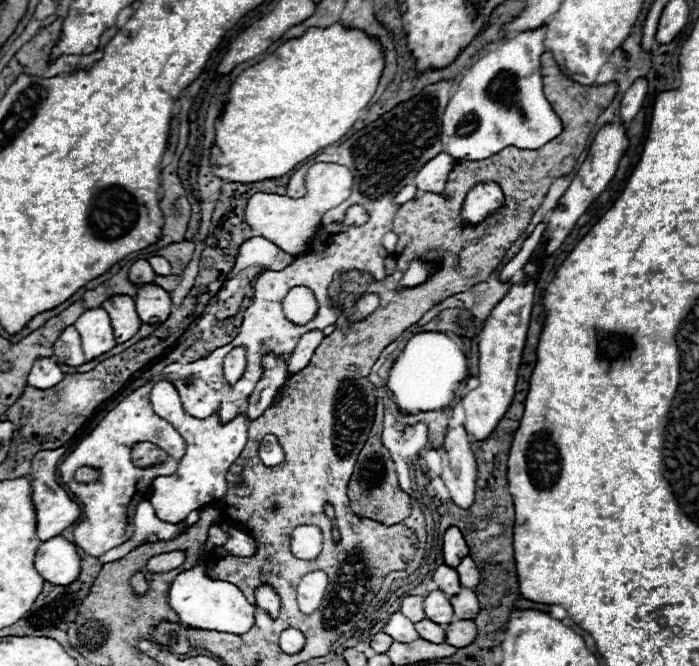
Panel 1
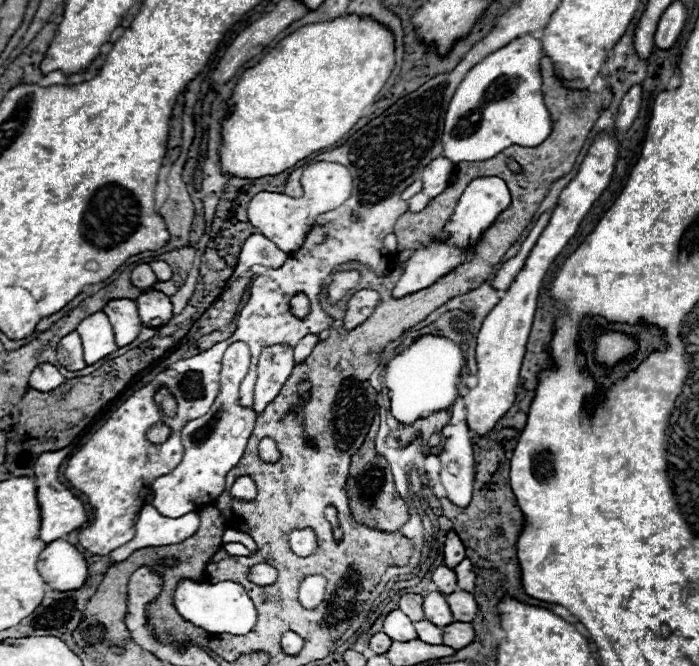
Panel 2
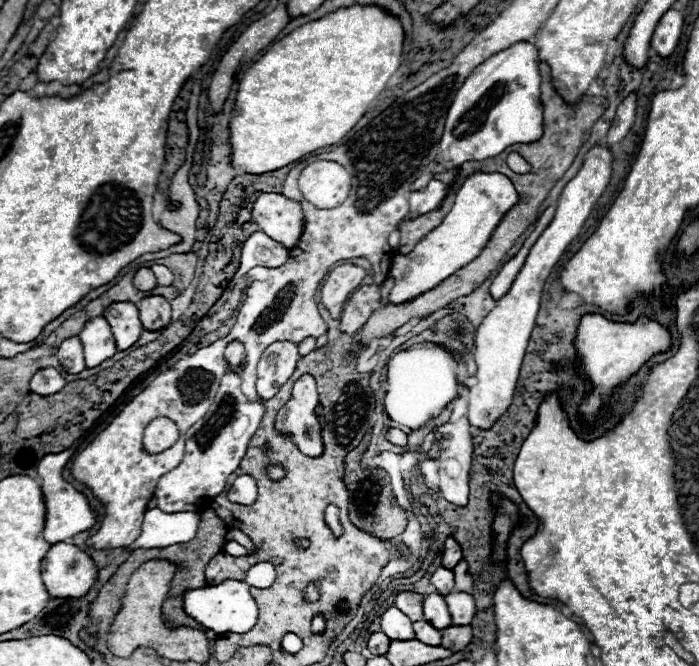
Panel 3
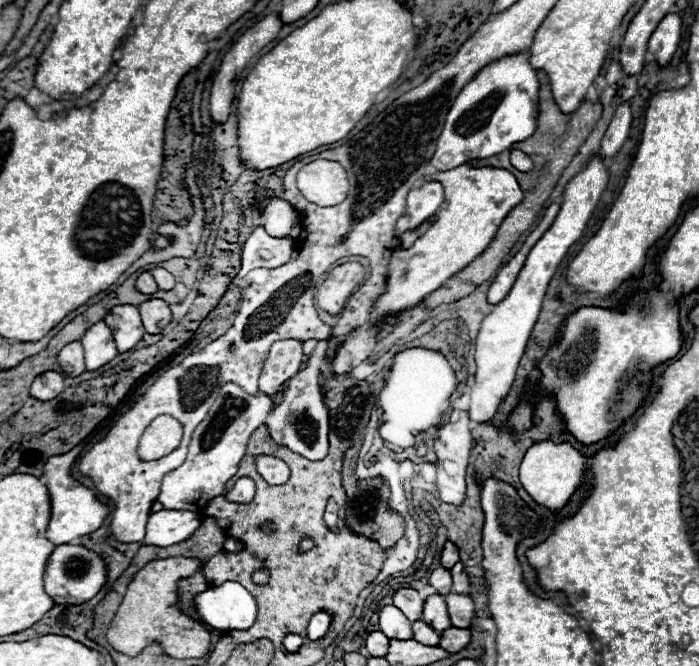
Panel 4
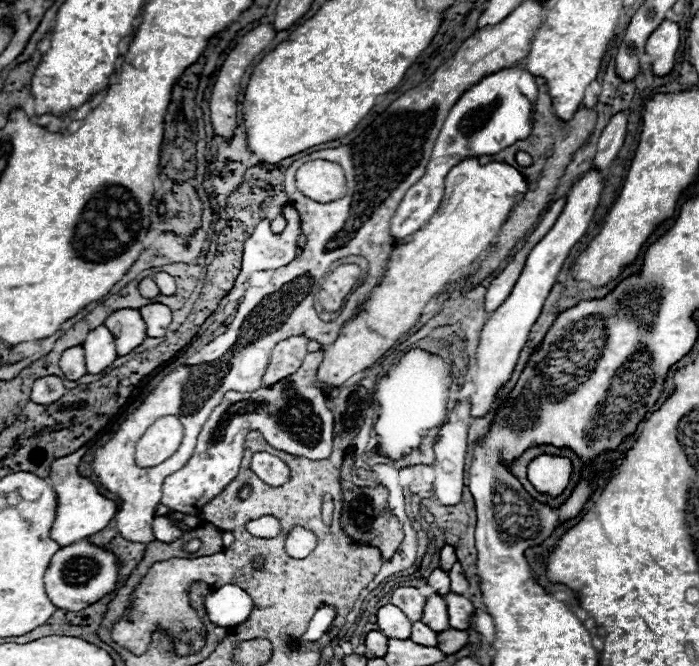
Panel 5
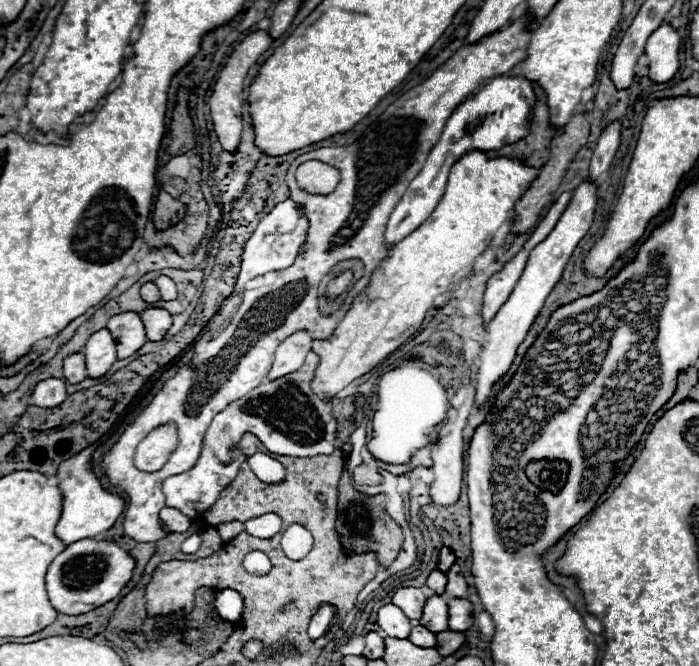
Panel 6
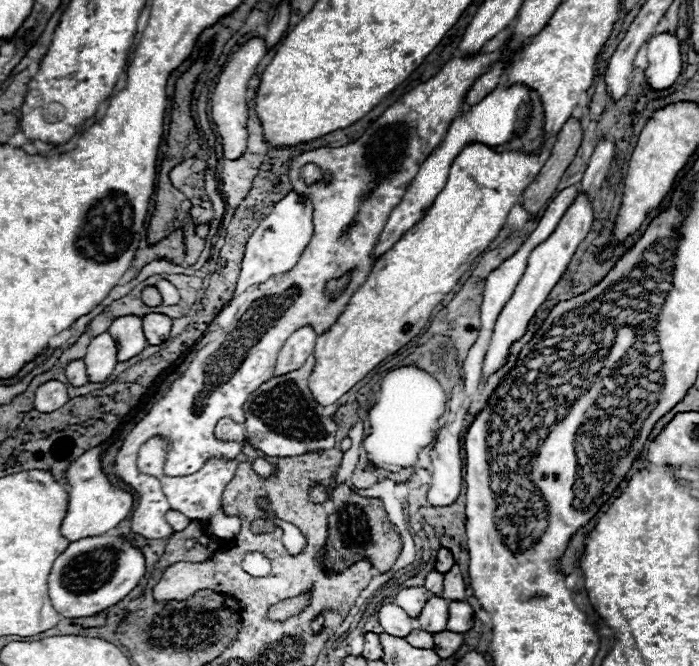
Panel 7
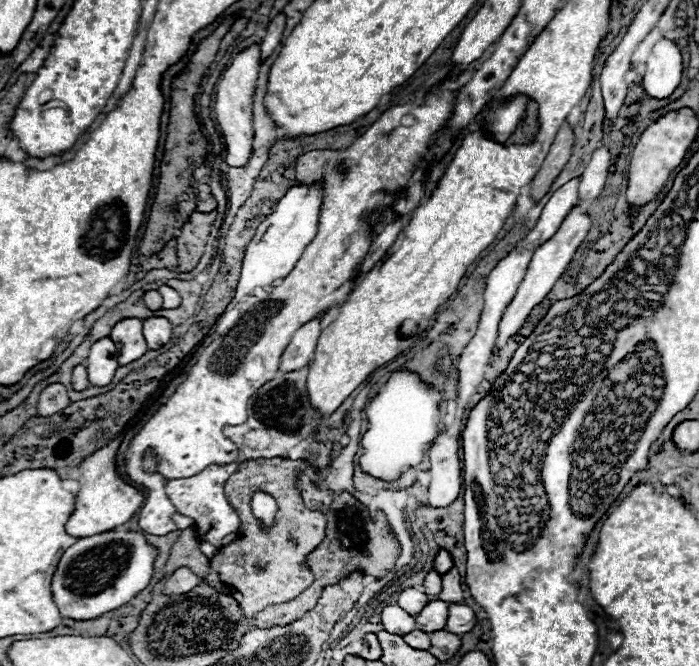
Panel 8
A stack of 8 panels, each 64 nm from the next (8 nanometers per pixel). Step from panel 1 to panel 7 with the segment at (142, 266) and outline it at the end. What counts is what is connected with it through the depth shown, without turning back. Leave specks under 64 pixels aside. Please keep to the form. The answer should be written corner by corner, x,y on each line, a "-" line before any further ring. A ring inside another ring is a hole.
146,286
142,290
142,302
146,302
146,306
158,306
158,304
162,304
160,292
154,286

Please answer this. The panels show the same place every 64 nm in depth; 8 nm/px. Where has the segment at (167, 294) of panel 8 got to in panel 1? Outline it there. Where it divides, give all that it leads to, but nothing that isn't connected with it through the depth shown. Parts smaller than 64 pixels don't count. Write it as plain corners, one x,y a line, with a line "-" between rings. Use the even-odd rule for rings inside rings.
152,256
152,258
148,258
148,262
150,262
150,266
152,266
152,270
156,274
168,276
172,272
172,266
170,266
170,262
164,256

